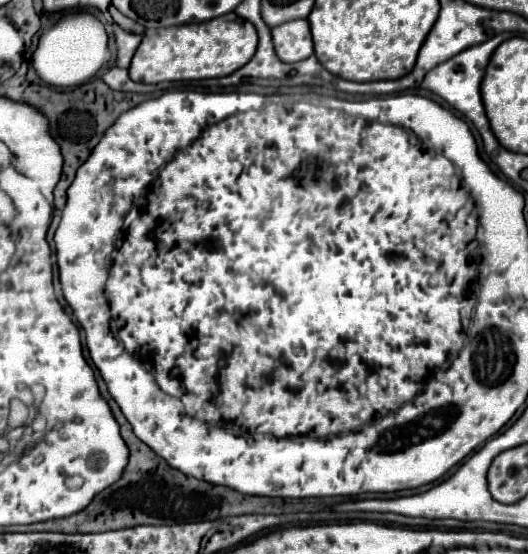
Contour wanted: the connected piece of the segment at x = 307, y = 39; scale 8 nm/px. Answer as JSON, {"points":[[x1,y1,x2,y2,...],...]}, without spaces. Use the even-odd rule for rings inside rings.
{"points":[[291,20,273,28,273,44,275,54,283,62,299,62,313,54,313,38,307,20]]}

